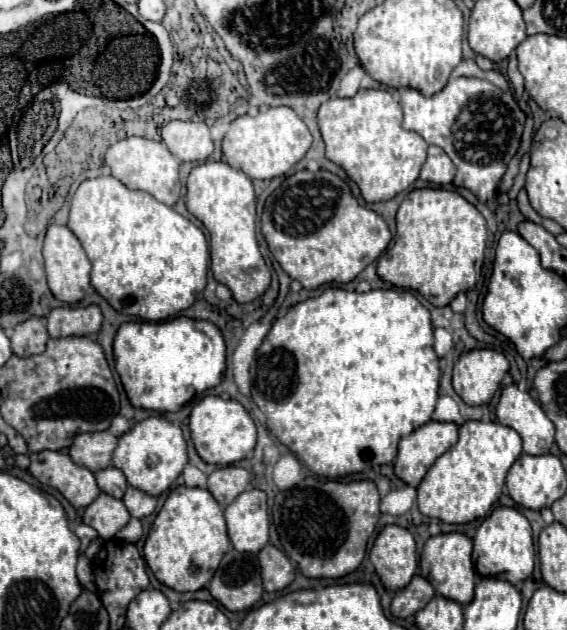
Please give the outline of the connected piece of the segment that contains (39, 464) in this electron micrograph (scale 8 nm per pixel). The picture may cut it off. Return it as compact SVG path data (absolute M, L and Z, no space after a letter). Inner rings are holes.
M38 452L28 470L40 484L58 490L74 508L86 508L100 494L94 474L76 466L66 452Z

